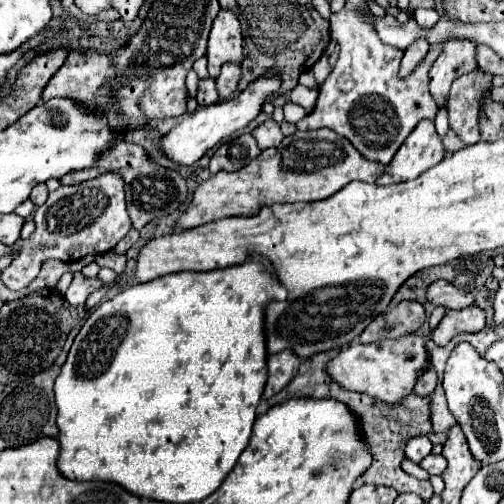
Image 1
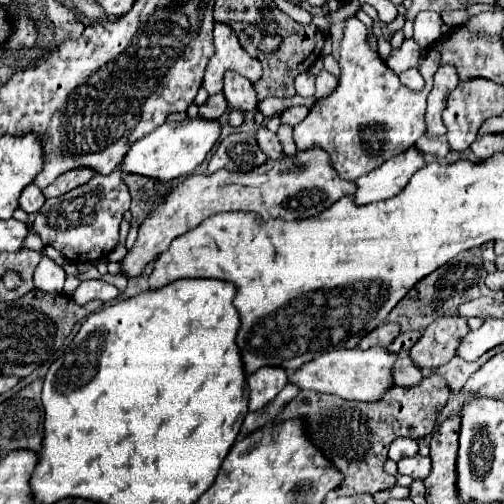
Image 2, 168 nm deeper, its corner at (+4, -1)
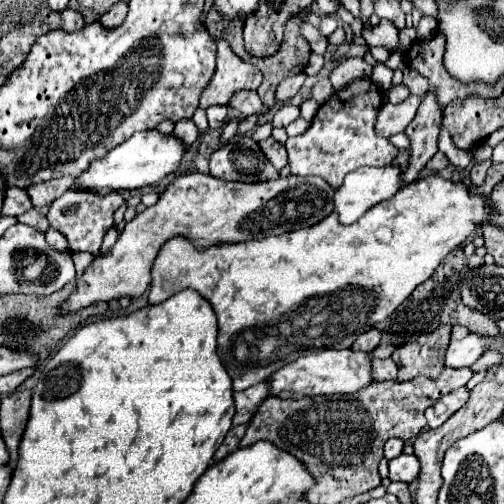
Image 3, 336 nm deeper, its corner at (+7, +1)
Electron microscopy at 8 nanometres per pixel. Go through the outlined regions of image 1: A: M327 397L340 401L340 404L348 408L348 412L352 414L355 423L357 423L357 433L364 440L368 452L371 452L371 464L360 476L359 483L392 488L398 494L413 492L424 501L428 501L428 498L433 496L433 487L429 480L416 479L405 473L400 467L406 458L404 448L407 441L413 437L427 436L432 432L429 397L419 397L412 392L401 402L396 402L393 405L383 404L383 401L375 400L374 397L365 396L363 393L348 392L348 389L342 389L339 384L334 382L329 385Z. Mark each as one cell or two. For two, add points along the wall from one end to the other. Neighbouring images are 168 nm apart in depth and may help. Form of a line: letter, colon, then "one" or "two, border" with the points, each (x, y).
A: one

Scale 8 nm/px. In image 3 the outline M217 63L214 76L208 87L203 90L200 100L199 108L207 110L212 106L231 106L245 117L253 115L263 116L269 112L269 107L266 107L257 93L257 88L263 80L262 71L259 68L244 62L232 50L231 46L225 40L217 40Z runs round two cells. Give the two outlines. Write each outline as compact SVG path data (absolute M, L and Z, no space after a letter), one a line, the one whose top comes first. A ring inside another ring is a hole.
M217 40L216 45L216 71L199 100L199 108L205 111L212 106L230 106L237 92L257 91L263 80L262 71L240 59L225 40Z
M241 91L237 92L234 97L231 98L230 106L245 117L253 115L263 116L269 112L269 107L266 107L259 97L257 91Z

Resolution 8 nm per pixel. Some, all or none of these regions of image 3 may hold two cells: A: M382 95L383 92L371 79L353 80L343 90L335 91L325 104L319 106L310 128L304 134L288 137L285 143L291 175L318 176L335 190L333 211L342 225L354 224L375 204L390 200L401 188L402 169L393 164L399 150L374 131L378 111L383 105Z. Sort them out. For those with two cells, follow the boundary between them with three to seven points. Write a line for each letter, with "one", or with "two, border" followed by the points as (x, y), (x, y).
A: two, border (392, 164), (380, 167), (365, 165), (356, 168), (344, 177), (342, 183), (335, 190)

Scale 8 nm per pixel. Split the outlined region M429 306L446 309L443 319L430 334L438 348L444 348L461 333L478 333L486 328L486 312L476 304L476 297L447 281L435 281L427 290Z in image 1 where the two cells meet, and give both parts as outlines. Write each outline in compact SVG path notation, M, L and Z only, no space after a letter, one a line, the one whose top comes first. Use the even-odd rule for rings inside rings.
M435 281L427 290L427 300L429 306L440 306L446 310L458 310L471 308L476 305L476 297L462 289L456 289L455 286L447 281Z
M480 306L471 308L446 310L443 319L430 334L431 340L438 348L444 348L453 337L461 333L478 333L486 328L486 312Z

